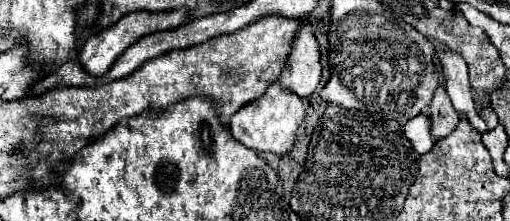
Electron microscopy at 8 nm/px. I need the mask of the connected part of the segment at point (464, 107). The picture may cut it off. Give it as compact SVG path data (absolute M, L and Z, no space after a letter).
M450 48L440 50L438 58L440 58L440 64L442 64L442 74L444 74L444 78L446 78L446 92L448 92L450 100L452 100L454 108L456 108L458 112L466 114L468 120L470 120L470 124L472 124L476 130L486 132L488 126L486 126L486 122L476 114L476 108L474 108L466 62L462 60L460 54L456 54L456 52L450 50Z

